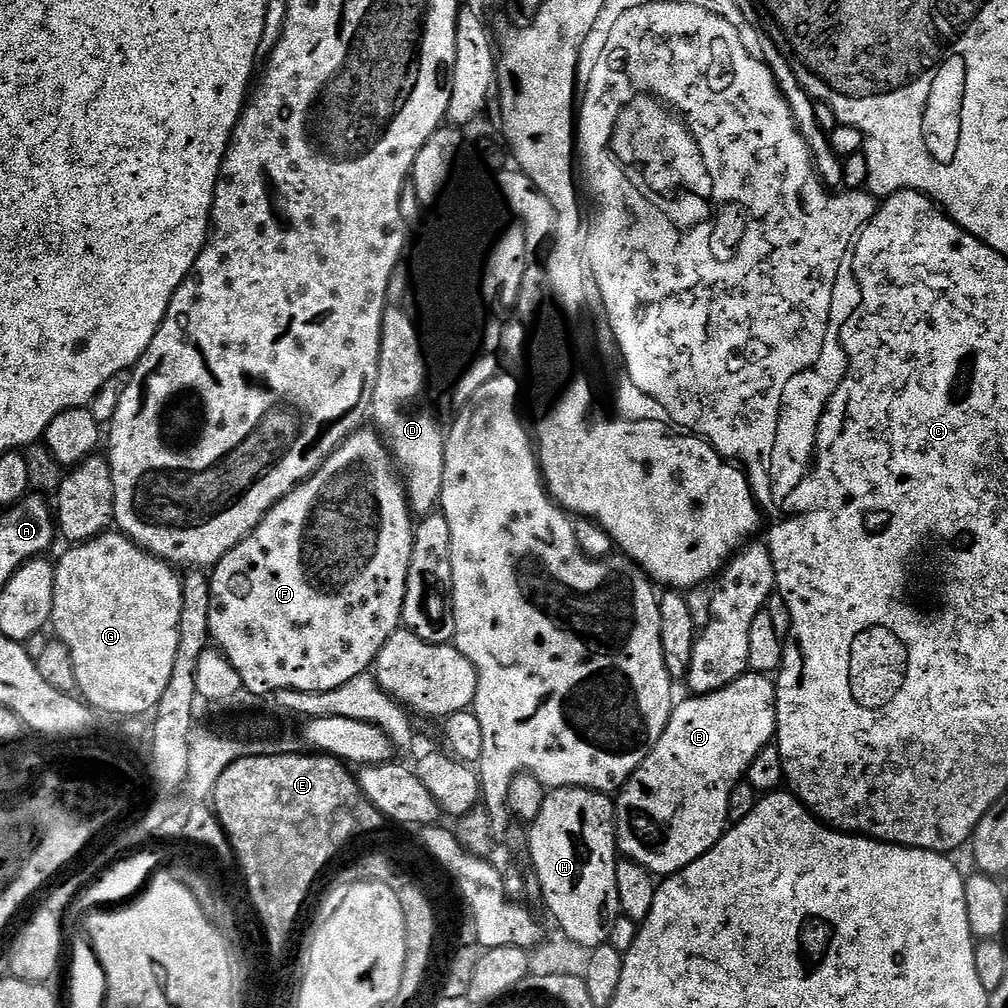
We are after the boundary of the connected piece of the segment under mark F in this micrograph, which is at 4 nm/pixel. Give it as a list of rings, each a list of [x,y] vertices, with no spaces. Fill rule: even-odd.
[[[361,430],[347,436],[336,452],[313,476],[304,480],[290,494],[286,494],[262,518],[259,526],[230,554],[226,554],[211,569],[212,605],[210,606],[210,640],[224,658],[238,672],[243,687],[255,694],[276,688],[292,688],[294,691],[326,692],[350,682],[352,678],[367,673],[376,663],[376,655],[386,646],[389,638],[401,627],[404,615],[402,606],[406,598],[406,574],[410,574],[414,513],[408,506],[408,494],[401,477],[380,435],[375,430]]]

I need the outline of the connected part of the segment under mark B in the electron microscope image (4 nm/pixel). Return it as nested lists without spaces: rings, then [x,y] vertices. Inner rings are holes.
[[[749,670],[734,682],[730,682],[730,686],[722,686],[722,690],[711,692],[705,696],[689,695],[687,699],[682,701],[681,704],[679,701],[673,707],[670,722],[666,722],[666,730],[662,730],[662,738],[658,738],[658,742],[654,742],[650,754],[646,754],[646,758],[638,766],[638,770],[632,772],[632,777],[625,782],[623,788],[619,789],[614,800],[616,806],[616,846],[619,855],[625,860],[634,861],[635,864],[642,866],[657,878],[673,876],[686,866],[690,866],[690,862],[702,858],[702,854],[710,851],[724,837],[724,833],[730,824],[728,807],[730,806],[730,794],[734,790],[734,786],[747,777],[750,762],[754,762],[754,758],[758,758],[758,754],[765,746],[773,743],[776,735],[776,686],[767,675]]]

